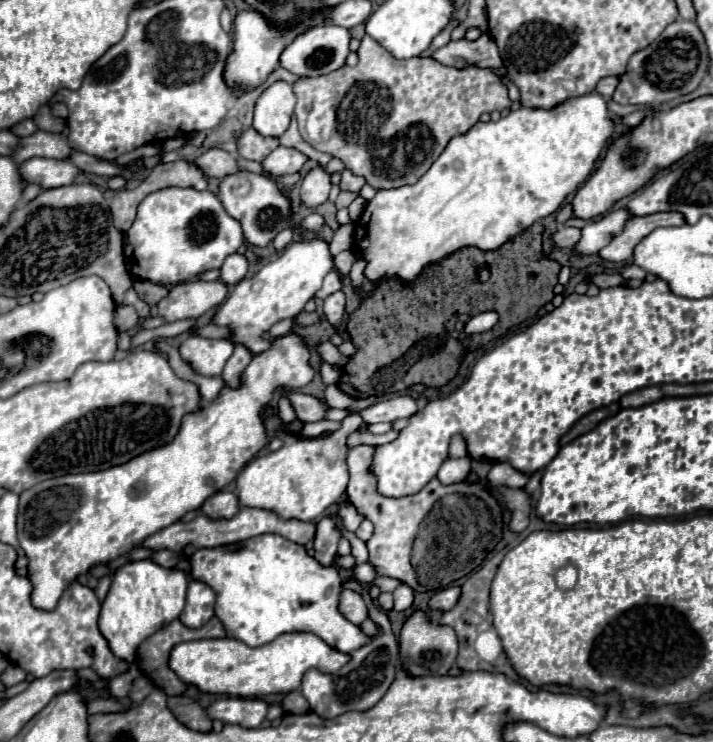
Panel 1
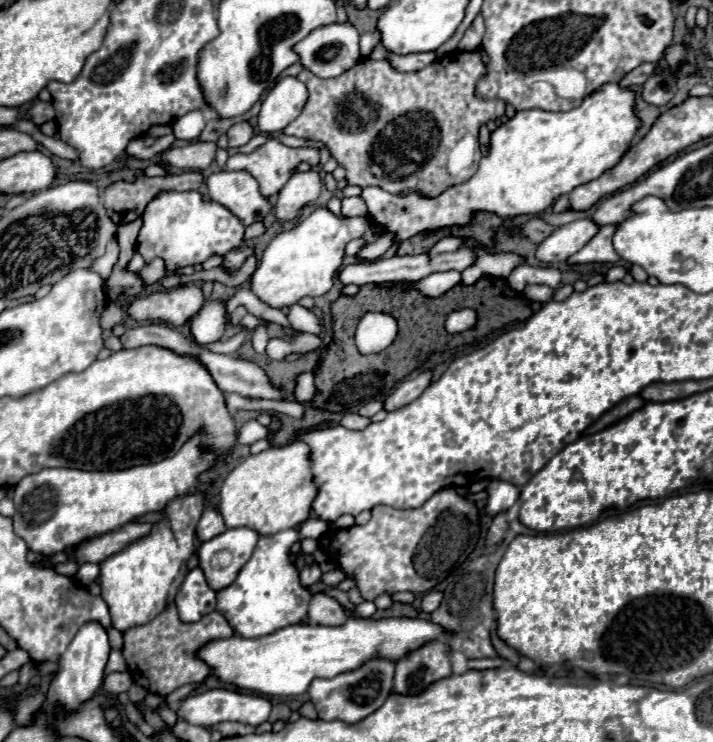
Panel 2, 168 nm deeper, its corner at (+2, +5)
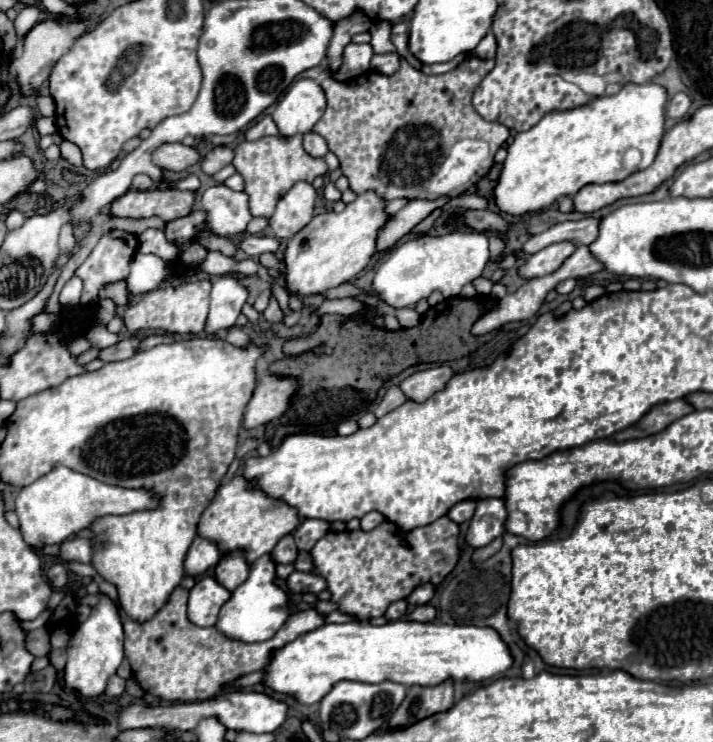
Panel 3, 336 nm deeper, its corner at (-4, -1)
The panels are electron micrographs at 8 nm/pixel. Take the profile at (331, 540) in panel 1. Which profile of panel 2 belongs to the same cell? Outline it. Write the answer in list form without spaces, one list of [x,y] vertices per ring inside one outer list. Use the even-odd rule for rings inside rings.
[[[316,563],[314,565],[308,565],[308,567],[304,567],[300,571],[300,583],[304,587],[310,587],[310,585],[314,585],[320,579],[320,575],[322,575],[322,571],[320,571],[320,567]]]

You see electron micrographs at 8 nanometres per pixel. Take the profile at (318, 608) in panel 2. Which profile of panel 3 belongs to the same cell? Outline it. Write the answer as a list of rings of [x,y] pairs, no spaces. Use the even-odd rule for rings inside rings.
[[[176,587],[168,603],[146,623],[124,619],[124,653],[130,661],[132,675],[140,687],[164,701],[206,701],[216,697],[222,687],[238,675],[260,671],[270,657],[270,651],[294,641],[298,635],[324,625],[326,617],[316,609],[306,609],[290,615],[284,627],[268,641],[244,643],[226,637],[216,627],[194,627],[186,617],[188,589]]]

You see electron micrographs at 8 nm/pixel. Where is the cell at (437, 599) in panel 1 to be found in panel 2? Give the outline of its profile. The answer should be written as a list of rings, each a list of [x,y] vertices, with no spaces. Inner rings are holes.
[[[430,591],[430,593],[424,595],[420,607],[422,607],[424,613],[432,613],[432,611],[440,605],[440,601],[442,601],[442,593],[438,593],[438,591]]]

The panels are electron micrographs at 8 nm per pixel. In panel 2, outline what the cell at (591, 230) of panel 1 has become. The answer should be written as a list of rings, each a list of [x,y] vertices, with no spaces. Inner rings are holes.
[[[578,219],[556,229],[550,237],[546,237],[538,249],[536,259],[544,265],[556,265],[566,261],[570,255],[580,251],[598,231],[598,225],[592,219]]]

